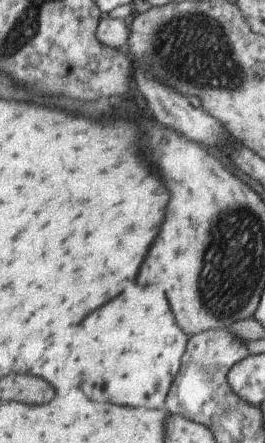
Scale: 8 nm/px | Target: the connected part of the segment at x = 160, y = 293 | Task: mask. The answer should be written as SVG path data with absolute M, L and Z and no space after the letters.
M131 285L107 307L91 313L91 317L83 321L83 329L63 329L63 333L55 333L55 351L49 355L47 361L55 361L59 373L47 373L45 379L51 381L51 385L55 385L57 393L61 395L65 395L65 391L71 391L73 387L81 387L85 381L93 381L91 387L97 389L97 393L93 395L103 397L109 403L165 410L167 397L179 376L185 345L187 335L179 329L175 321L165 289L161 285Z

